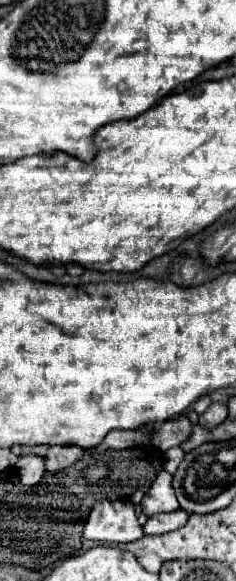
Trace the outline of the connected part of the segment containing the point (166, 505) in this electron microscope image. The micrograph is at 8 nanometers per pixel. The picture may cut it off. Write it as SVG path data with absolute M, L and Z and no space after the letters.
M168 471L158 473L156 481L152 483L152 487L148 489L148 493L142 499L142 509L148 517L152 517L156 513L168 513L168 511L180 509L180 505L176 501L176 493L172 489L172 475Z

